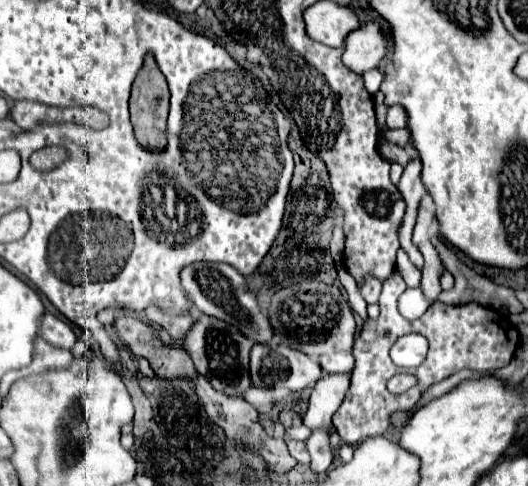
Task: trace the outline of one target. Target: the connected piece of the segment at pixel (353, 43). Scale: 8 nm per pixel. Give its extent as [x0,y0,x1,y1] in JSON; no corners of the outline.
[342,21,388,73]

